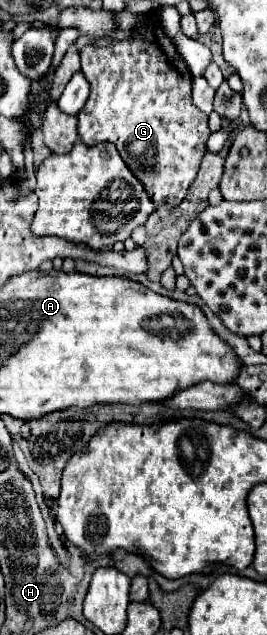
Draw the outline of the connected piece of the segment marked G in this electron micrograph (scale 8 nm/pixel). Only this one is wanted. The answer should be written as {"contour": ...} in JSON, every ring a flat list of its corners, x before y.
{"contour":[[147,21,139,25,133,37,127,41,117,41,109,47,81,49,81,71,91,85,91,95,83,111,77,115,79,139,89,147,101,141,115,143,127,167,147,189,151,201,155,205,177,207,197,177,211,131,207,127,207,115,191,103,191,73,177,53,173,41,163,33,161,27,157,37,157,21]]}

